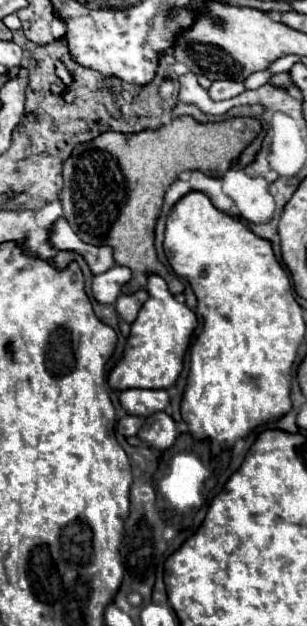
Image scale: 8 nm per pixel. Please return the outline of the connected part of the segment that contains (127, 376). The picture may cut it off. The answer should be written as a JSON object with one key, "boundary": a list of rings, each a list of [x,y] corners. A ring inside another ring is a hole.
{"boundary":[[[149,275],[147,293],[147,301],[131,323],[125,353],[109,373],[109,385],[117,391],[123,391],[123,387],[171,387],[183,369],[183,357],[197,327],[195,313],[169,293],[167,283],[159,275]]]}

